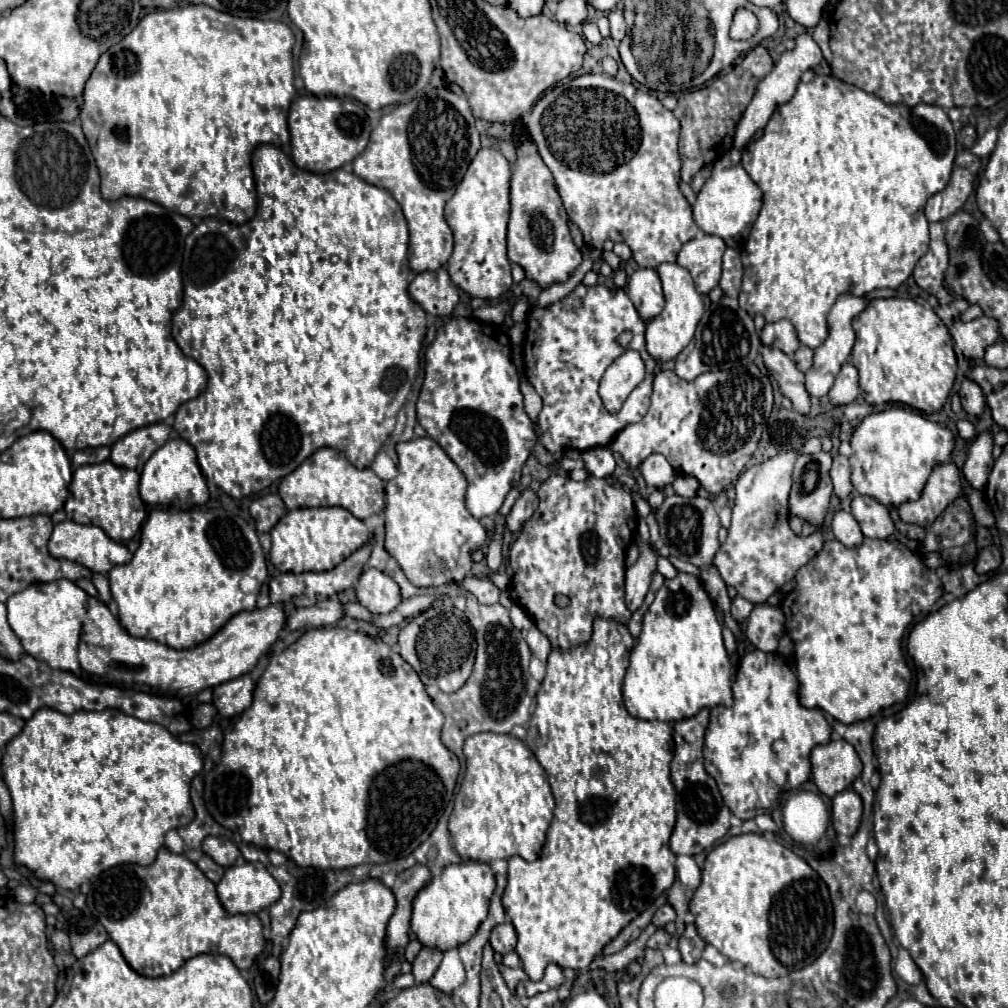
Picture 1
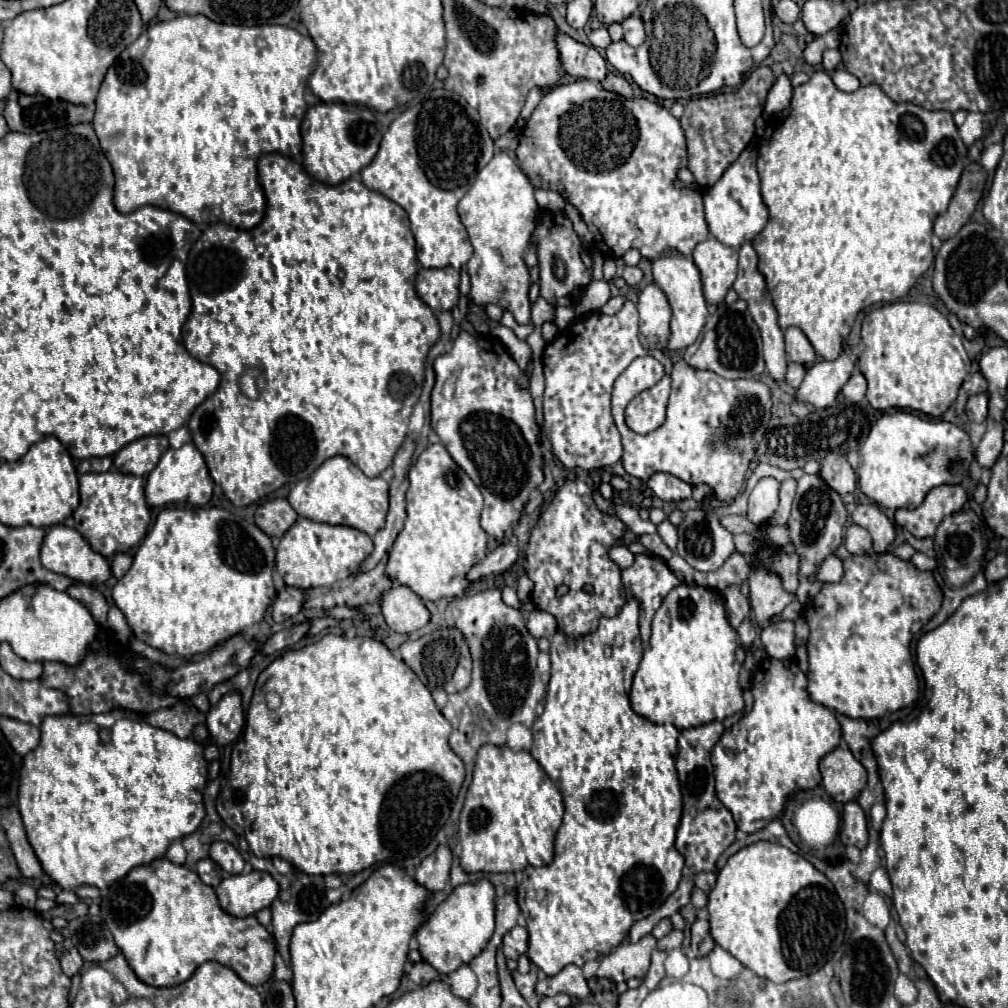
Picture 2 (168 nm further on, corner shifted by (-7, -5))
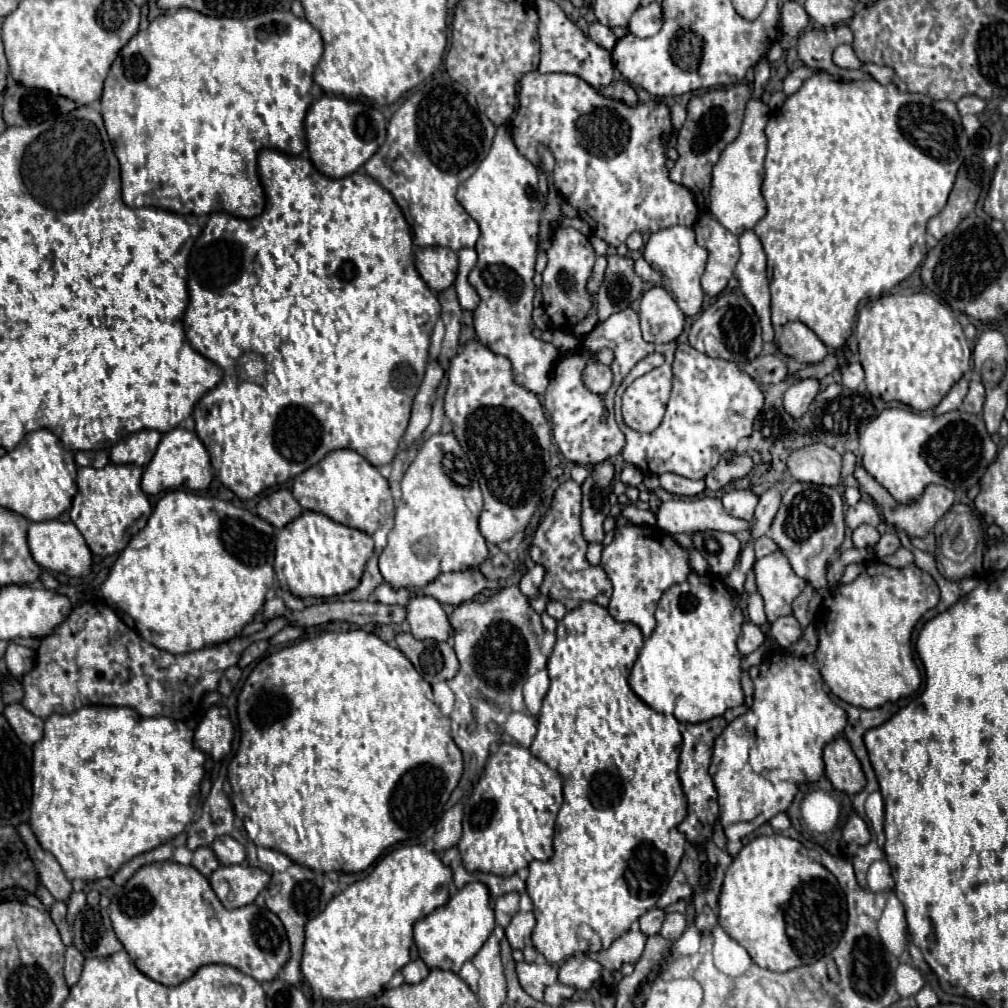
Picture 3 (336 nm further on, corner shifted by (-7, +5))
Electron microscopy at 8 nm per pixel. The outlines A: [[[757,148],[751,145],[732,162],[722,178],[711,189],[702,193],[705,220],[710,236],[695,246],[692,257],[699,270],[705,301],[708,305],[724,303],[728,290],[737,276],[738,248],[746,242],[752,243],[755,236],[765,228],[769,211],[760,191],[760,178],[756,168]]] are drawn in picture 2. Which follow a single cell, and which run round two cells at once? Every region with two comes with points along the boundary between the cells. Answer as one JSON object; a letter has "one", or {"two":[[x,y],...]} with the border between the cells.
{"A":{"two":[[710,235],[713,235],[722,243],[737,249]]}}

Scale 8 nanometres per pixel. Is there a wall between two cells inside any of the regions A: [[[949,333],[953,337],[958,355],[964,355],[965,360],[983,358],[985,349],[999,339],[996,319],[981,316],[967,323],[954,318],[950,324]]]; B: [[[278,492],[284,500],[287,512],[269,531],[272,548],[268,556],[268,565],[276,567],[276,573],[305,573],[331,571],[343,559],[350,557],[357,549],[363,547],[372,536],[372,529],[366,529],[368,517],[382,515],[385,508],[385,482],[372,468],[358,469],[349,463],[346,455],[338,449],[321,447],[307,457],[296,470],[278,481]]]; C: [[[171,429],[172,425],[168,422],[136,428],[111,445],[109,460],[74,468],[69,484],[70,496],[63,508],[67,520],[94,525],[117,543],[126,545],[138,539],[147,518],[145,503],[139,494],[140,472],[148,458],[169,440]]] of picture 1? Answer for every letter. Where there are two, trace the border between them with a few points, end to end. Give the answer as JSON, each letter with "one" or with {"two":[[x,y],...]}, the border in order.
{"A":"one","B":{"two":[[287,510],[300,507],[342,506],[365,522]]},"C":{"two":[[109,459],[120,467],[130,468],[139,473]]}}

